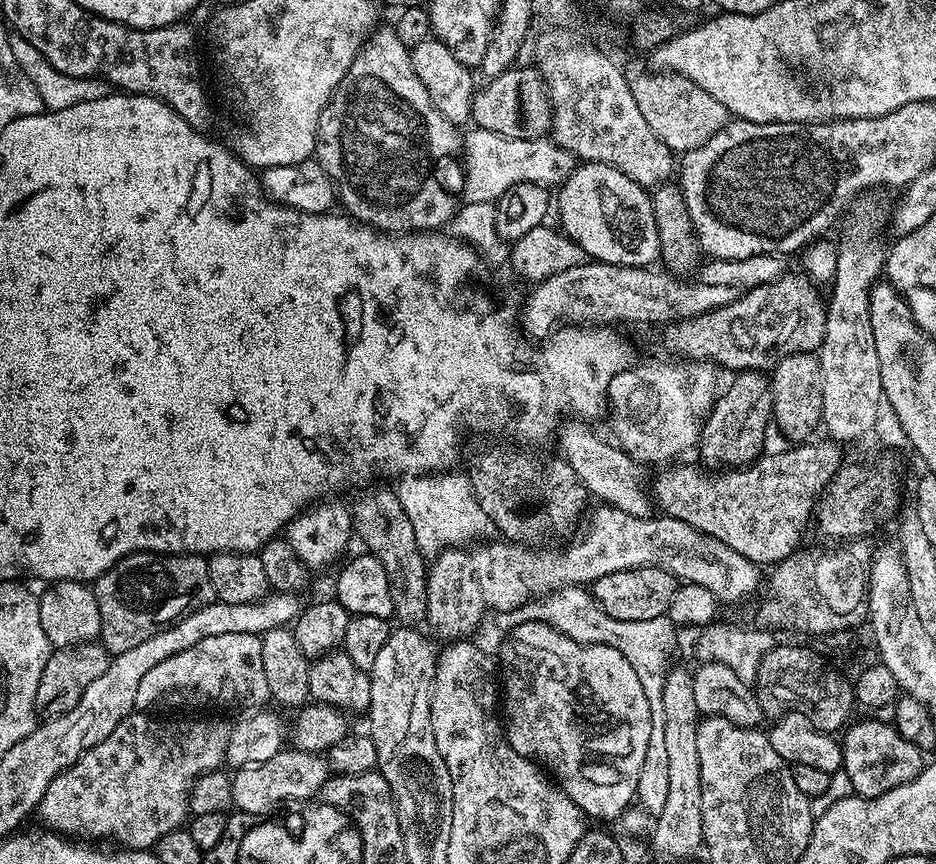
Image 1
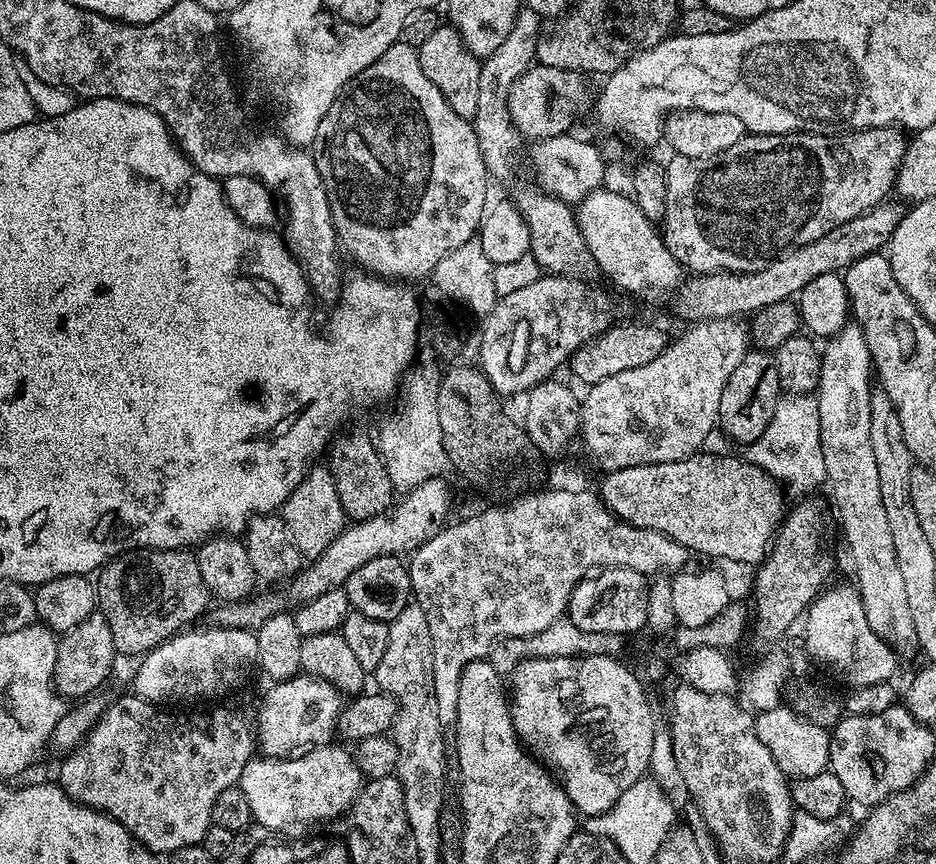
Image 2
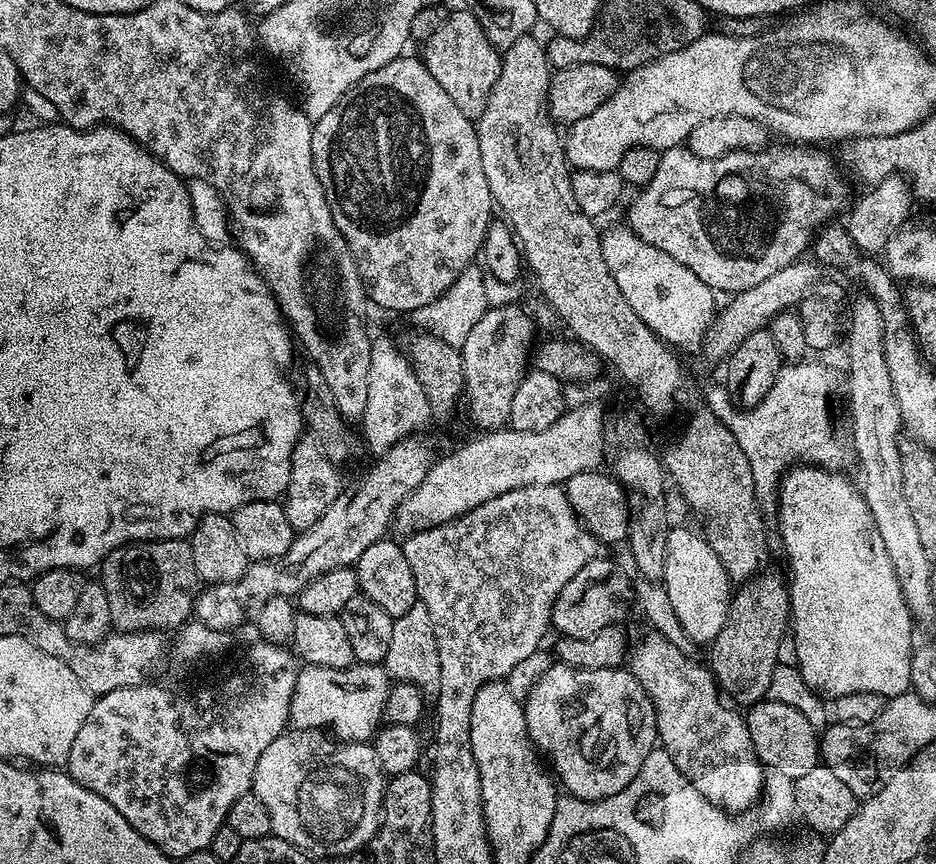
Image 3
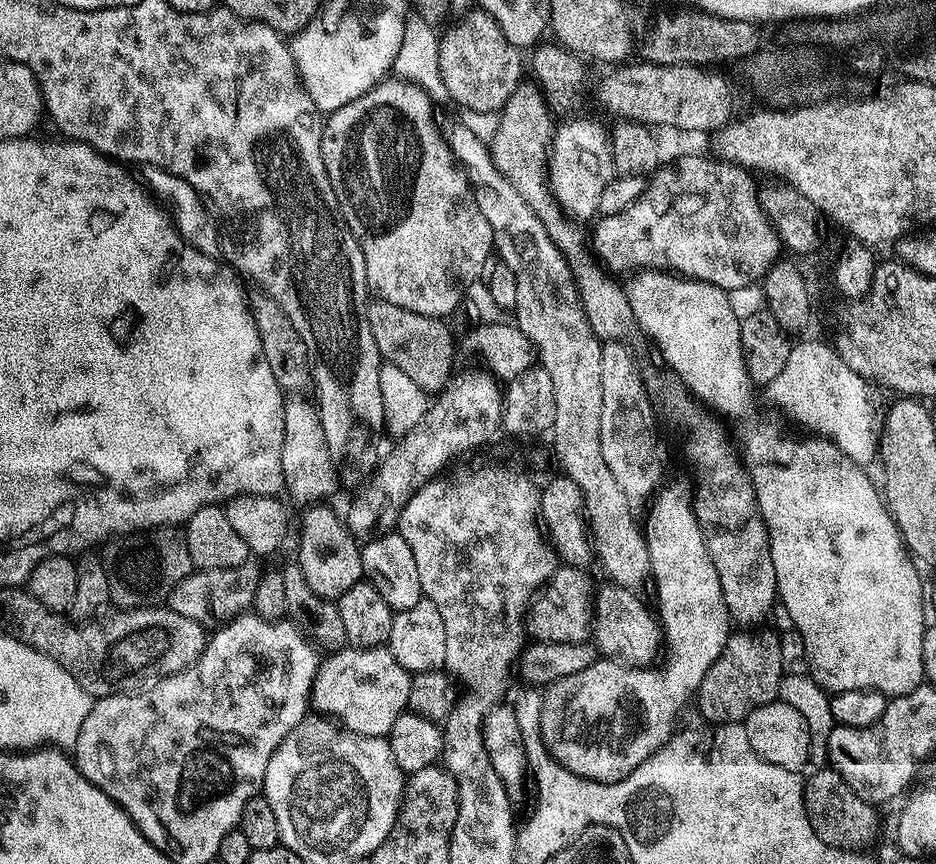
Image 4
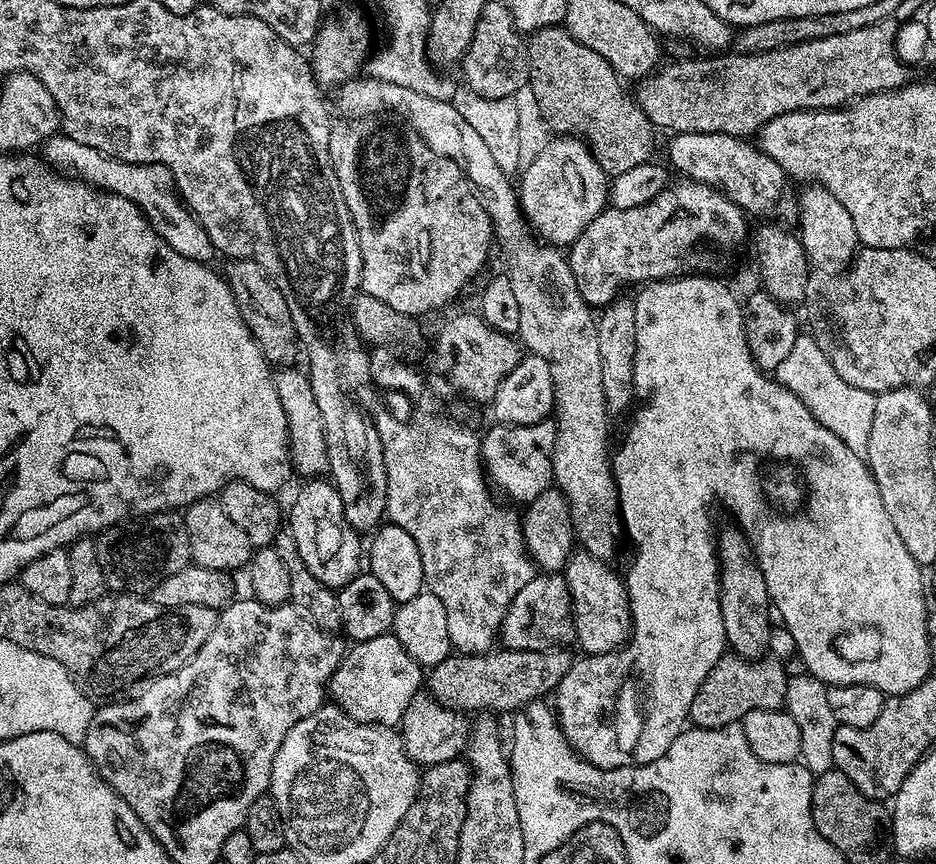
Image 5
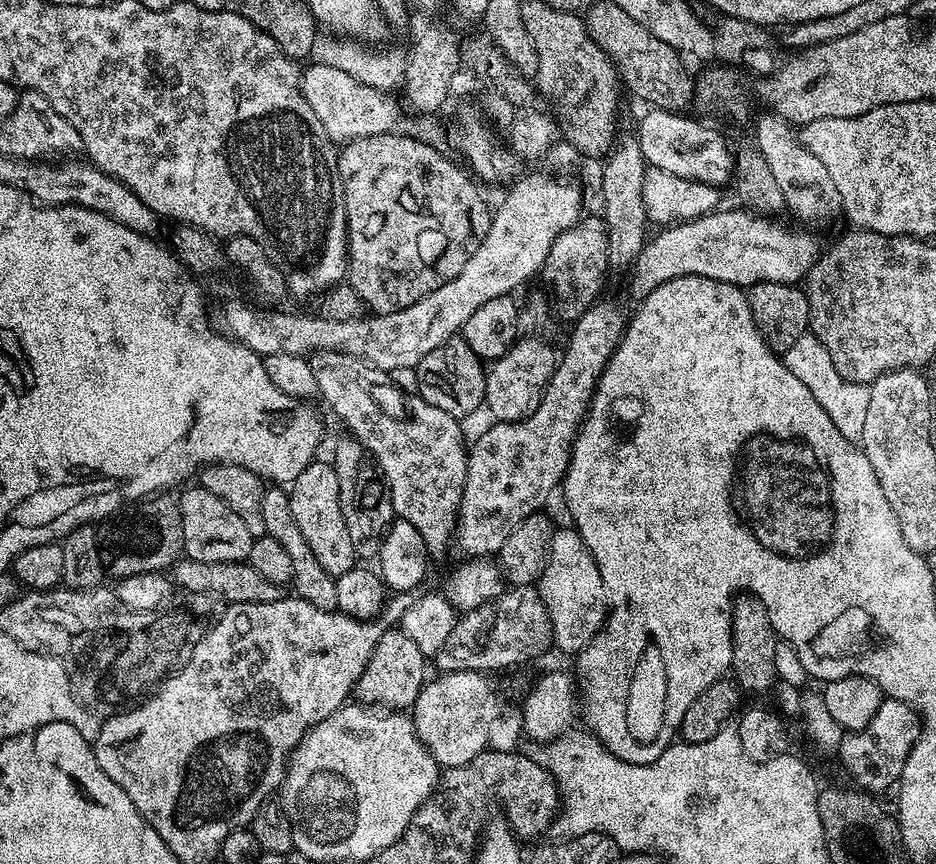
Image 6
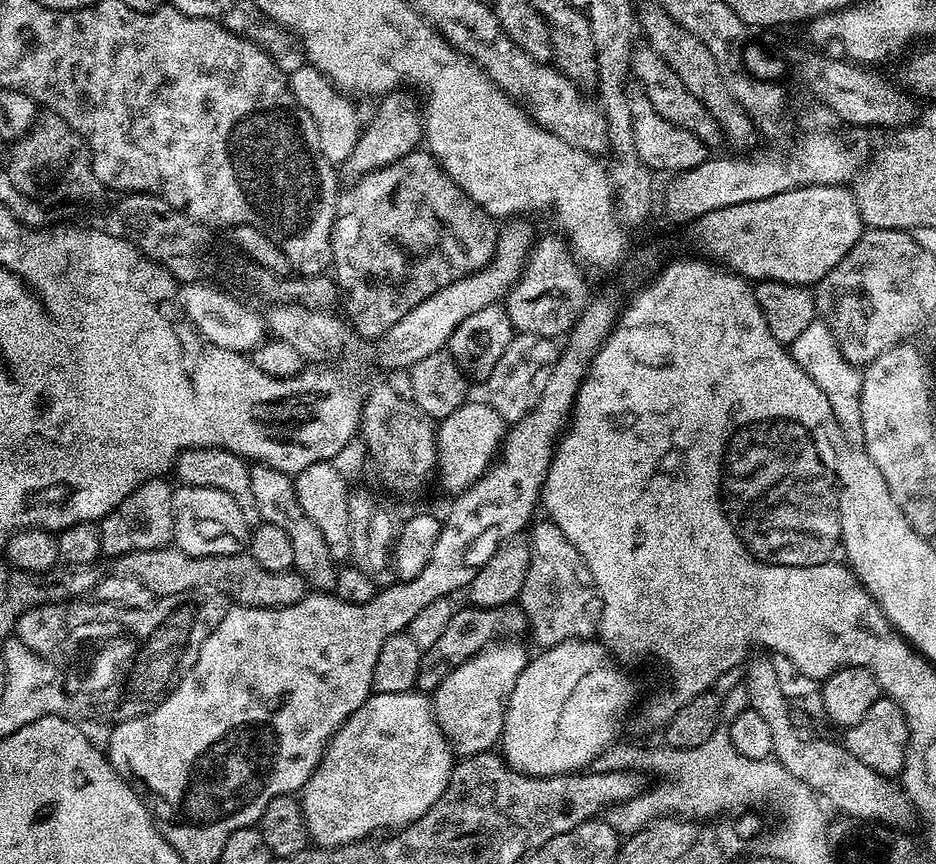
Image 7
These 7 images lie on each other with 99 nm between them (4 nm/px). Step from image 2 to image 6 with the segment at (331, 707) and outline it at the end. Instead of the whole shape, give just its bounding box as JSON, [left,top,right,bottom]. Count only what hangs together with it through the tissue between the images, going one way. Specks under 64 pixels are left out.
[354,630,426,710]

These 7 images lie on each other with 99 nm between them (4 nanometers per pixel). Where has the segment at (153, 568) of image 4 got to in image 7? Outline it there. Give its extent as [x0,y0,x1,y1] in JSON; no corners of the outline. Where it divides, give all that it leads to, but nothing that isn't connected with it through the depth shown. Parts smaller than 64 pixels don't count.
[99,478,174,558]

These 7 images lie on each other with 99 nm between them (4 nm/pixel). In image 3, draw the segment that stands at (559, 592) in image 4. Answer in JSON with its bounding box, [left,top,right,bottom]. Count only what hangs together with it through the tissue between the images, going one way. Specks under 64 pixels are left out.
[551,558,634,639]

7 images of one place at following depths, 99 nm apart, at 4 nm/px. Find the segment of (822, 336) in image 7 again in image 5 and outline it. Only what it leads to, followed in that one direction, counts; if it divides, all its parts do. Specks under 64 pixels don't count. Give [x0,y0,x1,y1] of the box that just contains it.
[774,335,877,456]

